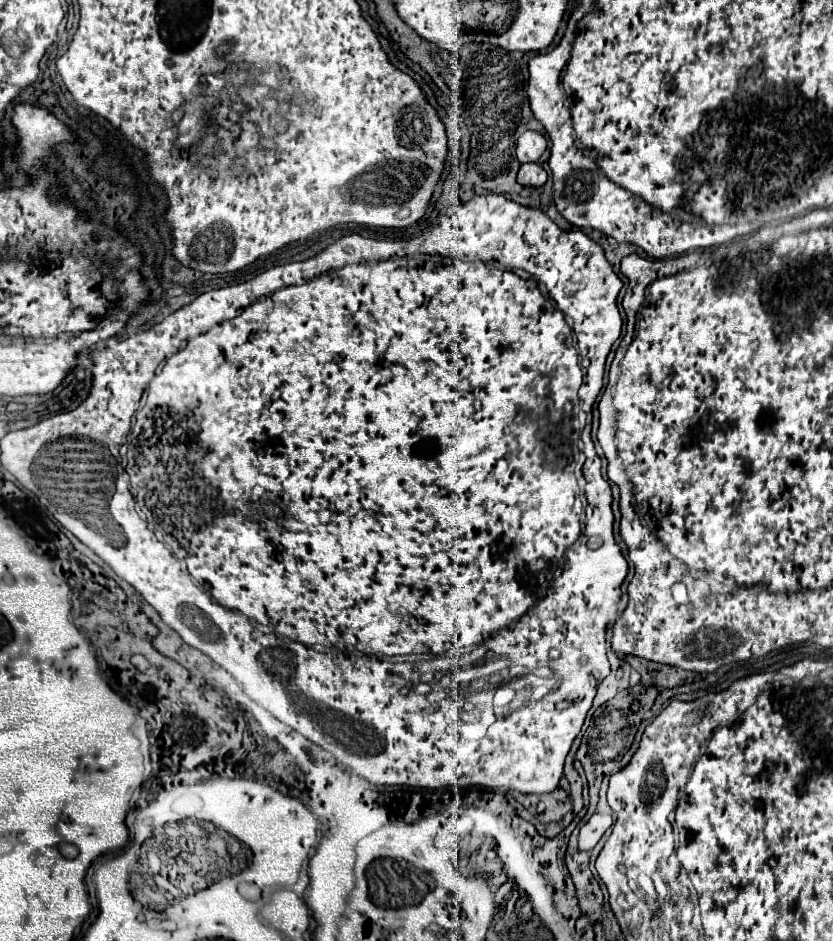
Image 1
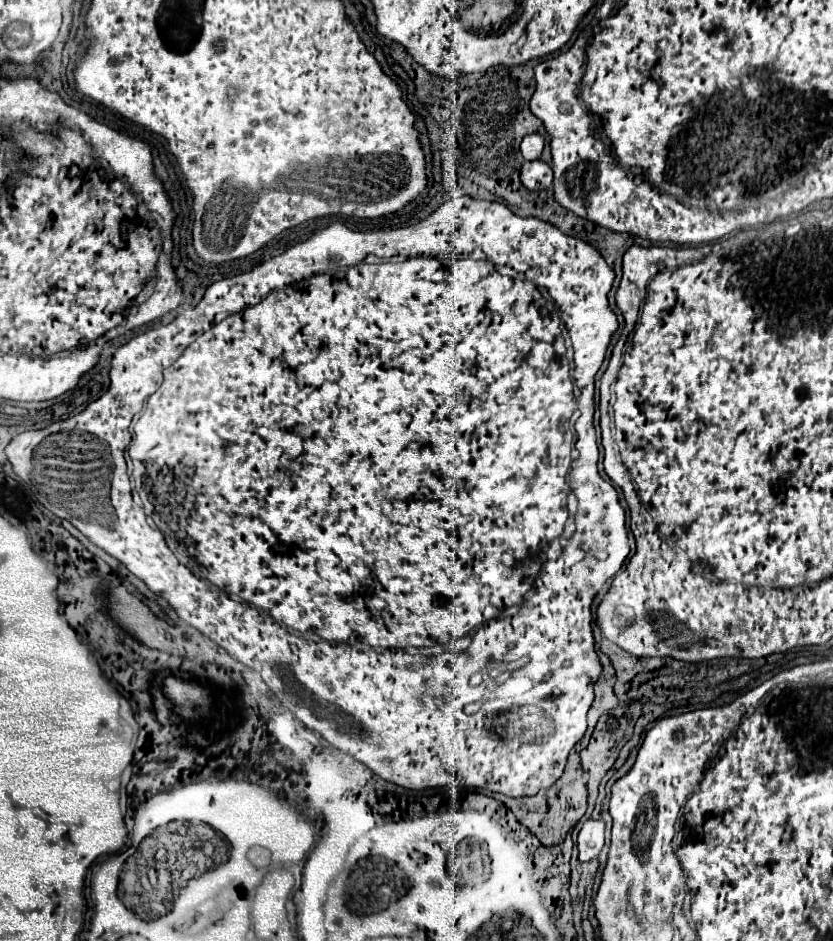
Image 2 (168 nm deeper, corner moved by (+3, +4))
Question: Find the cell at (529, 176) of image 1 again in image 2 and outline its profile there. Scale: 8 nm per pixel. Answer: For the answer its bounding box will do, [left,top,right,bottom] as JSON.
[521,161,553,191]

